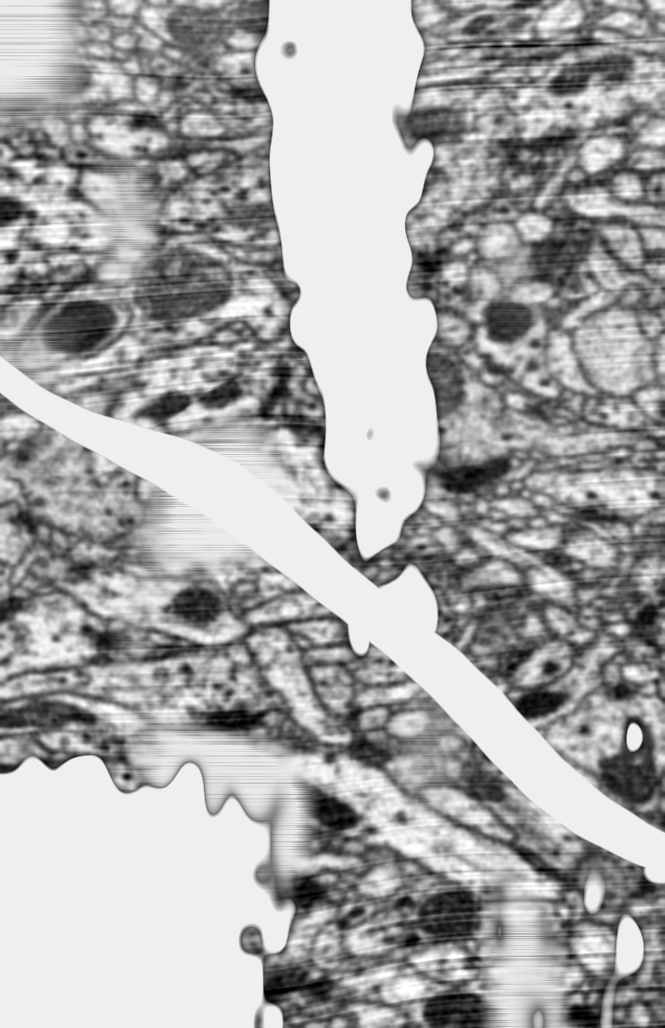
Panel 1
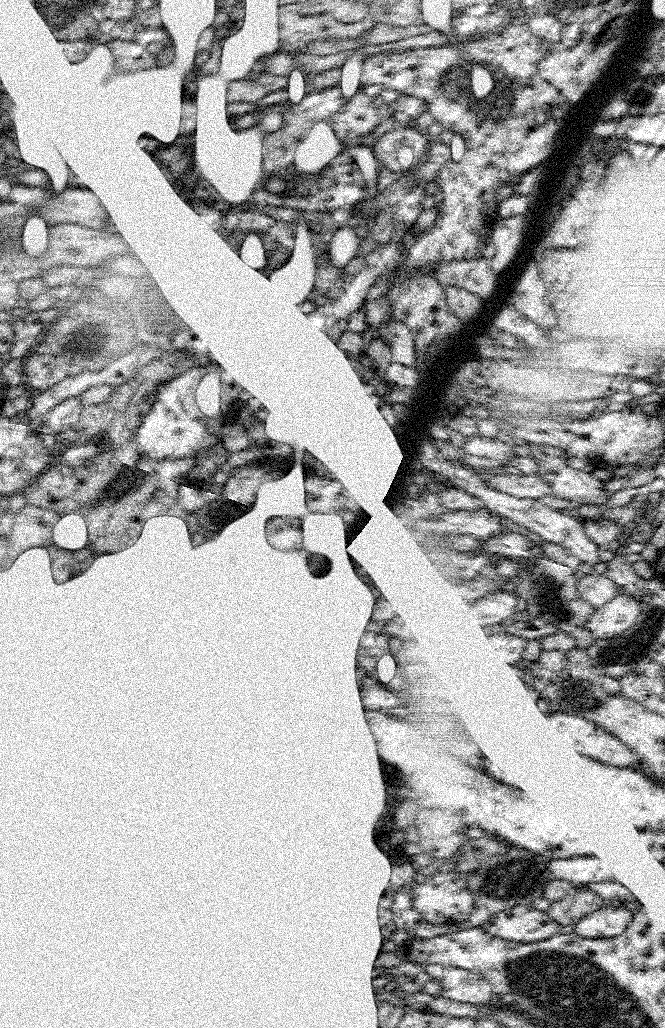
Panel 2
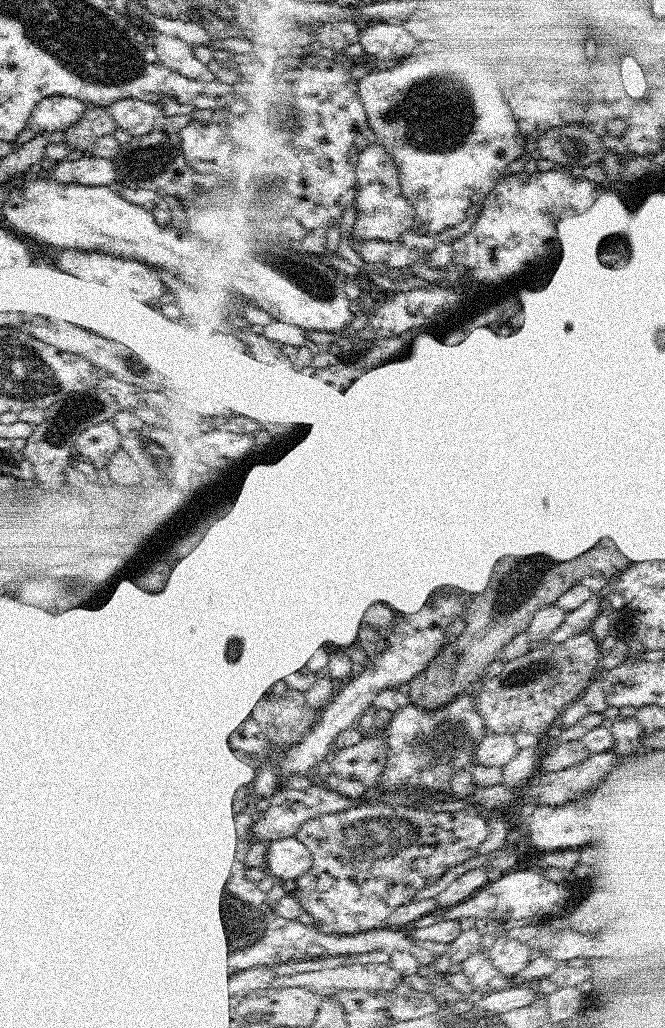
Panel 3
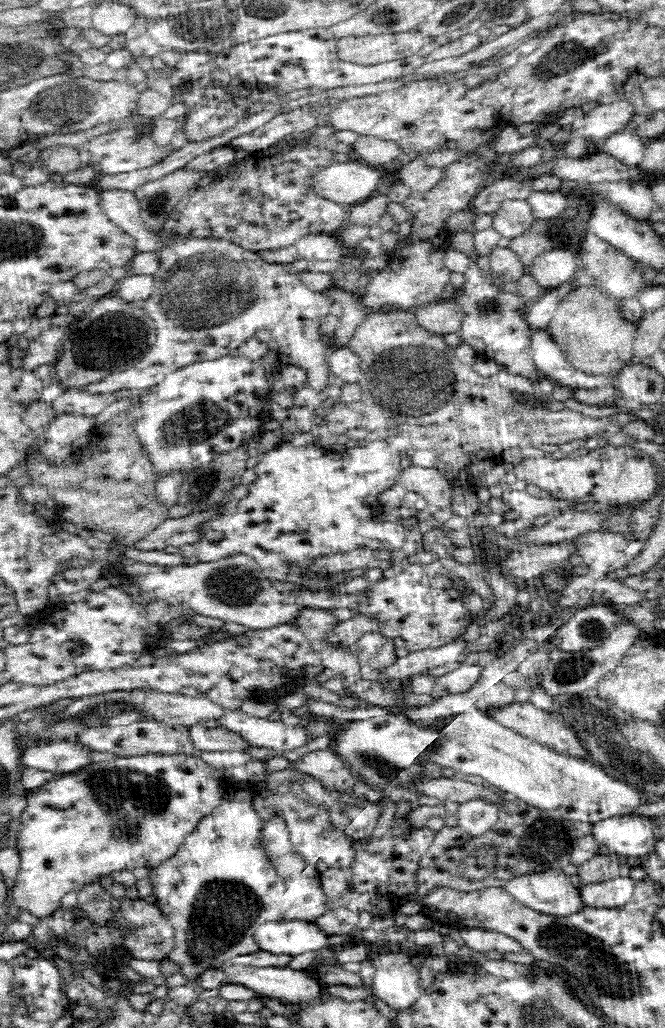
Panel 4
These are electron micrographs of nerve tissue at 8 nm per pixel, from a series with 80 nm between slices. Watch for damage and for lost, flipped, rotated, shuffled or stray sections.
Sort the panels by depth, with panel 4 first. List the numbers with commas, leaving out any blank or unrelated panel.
4, 1, 2, 3

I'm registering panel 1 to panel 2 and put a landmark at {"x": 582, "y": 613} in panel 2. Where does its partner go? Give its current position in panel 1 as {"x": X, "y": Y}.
{"x": 515, "y": 656}

